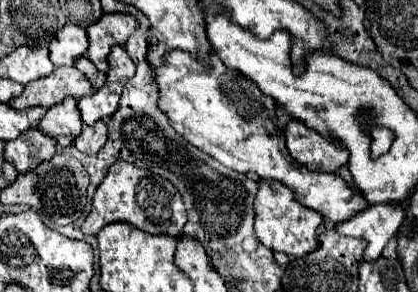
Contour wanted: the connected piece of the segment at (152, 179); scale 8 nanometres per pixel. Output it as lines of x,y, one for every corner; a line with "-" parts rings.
119,161
109,167
109,173
97,187
93,195
93,209
87,215
81,231
85,235
97,235
105,225
117,221
139,227
141,231
147,231
151,235
179,237
187,223
187,213
179,191
167,179
147,173
145,169
139,169
131,163

